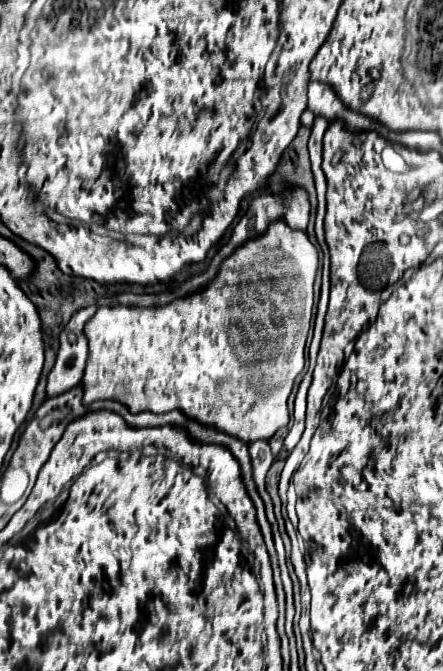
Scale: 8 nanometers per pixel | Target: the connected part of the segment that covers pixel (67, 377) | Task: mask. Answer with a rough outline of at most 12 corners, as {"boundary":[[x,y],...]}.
{"boundary":[[94,307],[80,309],[60,333],[46,393],[56,397],[82,381],[90,357],[82,335]]}

